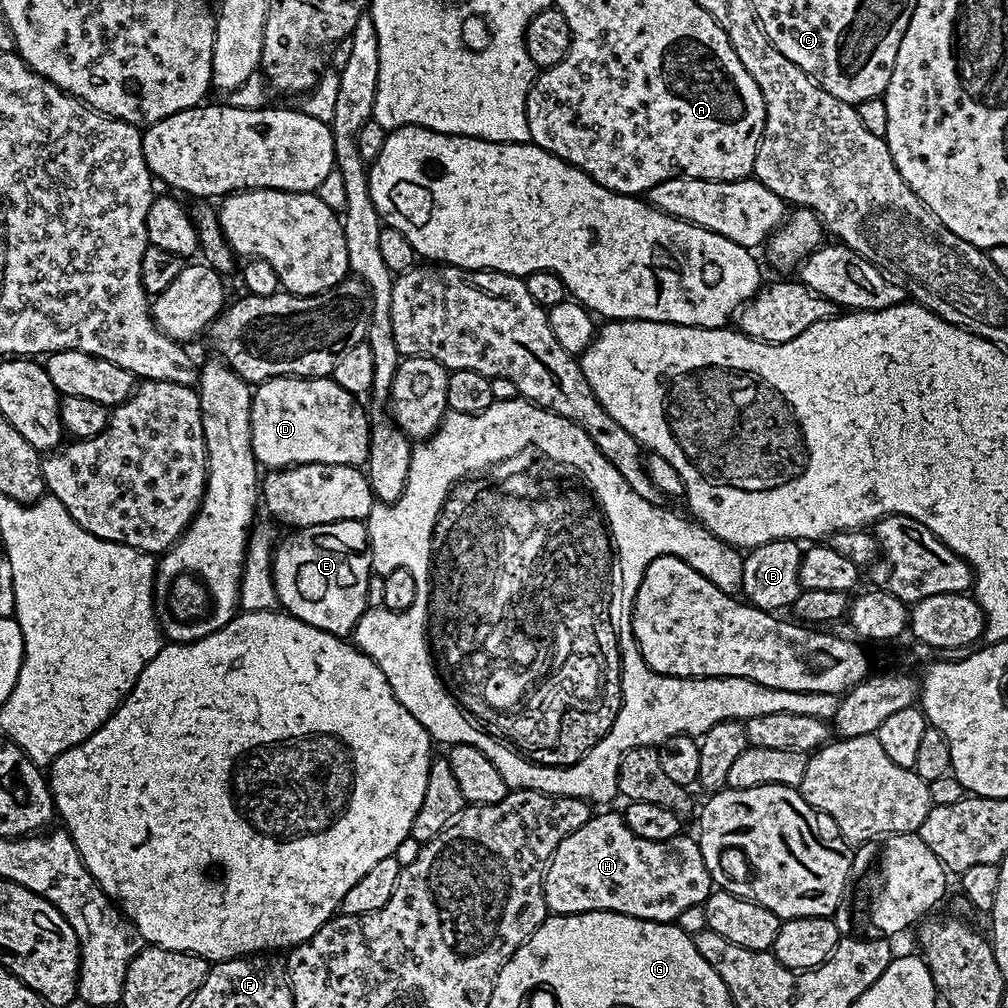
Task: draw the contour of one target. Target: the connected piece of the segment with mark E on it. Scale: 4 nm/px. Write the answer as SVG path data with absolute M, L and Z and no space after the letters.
M363 520L330 522L322 526L301 528L291 534L293 536L285 544L283 541L282 547L274 556L272 577L279 607L289 616L297 616L302 622L318 630L326 630L335 636L347 637L355 633L357 622L369 607L367 602L368 580L374 575L367 523Z

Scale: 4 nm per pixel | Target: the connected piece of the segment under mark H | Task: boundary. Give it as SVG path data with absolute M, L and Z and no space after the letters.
M619 811L604 812L601 816L592 814L584 825L578 827L578 830L574 830L569 836L562 838L562 842L554 850L544 874L544 897L548 903L548 911L558 916L575 916L578 912L617 912L623 916L633 916L639 920L657 920L659 924L666 924L675 922L678 914L682 914L682 910L690 910L690 906L703 904L713 891L714 885L706 870L706 862L702 858L699 839L692 837L691 840L687 834L681 834L663 844L662 842L650 842L646 838L638 838L632 833L630 826L626 826L624 817Z

